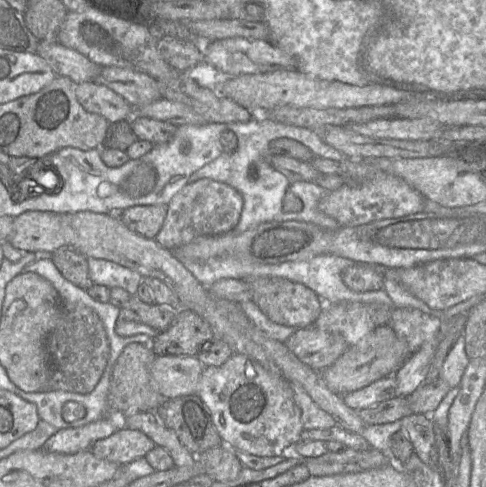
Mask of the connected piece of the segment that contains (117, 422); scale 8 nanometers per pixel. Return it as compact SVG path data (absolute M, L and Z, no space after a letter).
M108 411L108 416L78 428L58 430L47 440L42 450L48 453L76 454L91 450L101 439L126 428L125 415L120 411Z

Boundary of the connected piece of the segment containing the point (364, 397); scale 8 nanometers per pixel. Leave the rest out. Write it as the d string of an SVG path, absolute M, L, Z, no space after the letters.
M390 375L343 395L343 400L347 406L358 412L396 397L396 387L396 378Z

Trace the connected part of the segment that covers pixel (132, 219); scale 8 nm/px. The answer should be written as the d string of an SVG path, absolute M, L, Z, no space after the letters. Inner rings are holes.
M167 205L134 206L118 213L122 223L131 231L153 239L161 230L167 214Z

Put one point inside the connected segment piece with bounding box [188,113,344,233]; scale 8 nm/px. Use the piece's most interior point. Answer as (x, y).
(268, 196)

